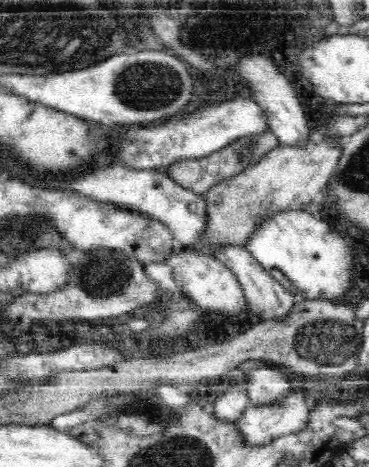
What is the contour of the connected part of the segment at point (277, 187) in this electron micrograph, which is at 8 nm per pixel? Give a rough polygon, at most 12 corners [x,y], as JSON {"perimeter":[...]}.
{"perimeter":[[340,137],[278,145],[203,194],[190,251],[246,249],[328,185]]}

